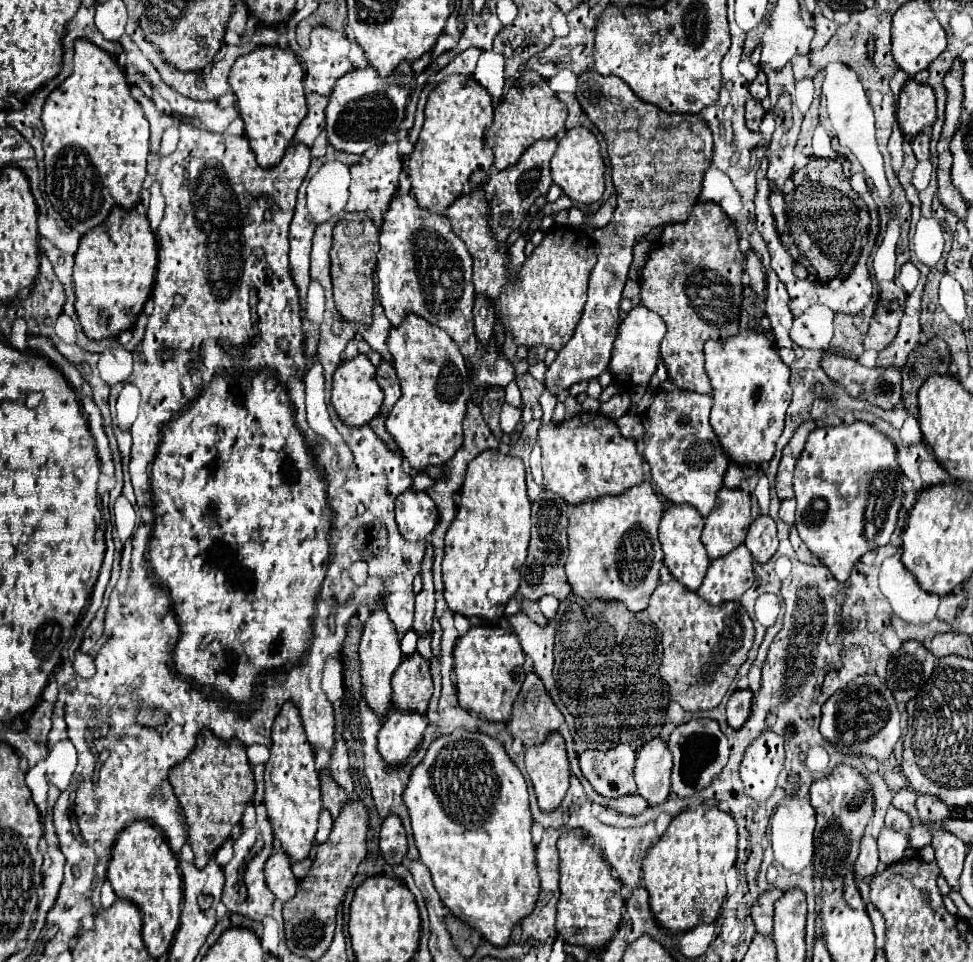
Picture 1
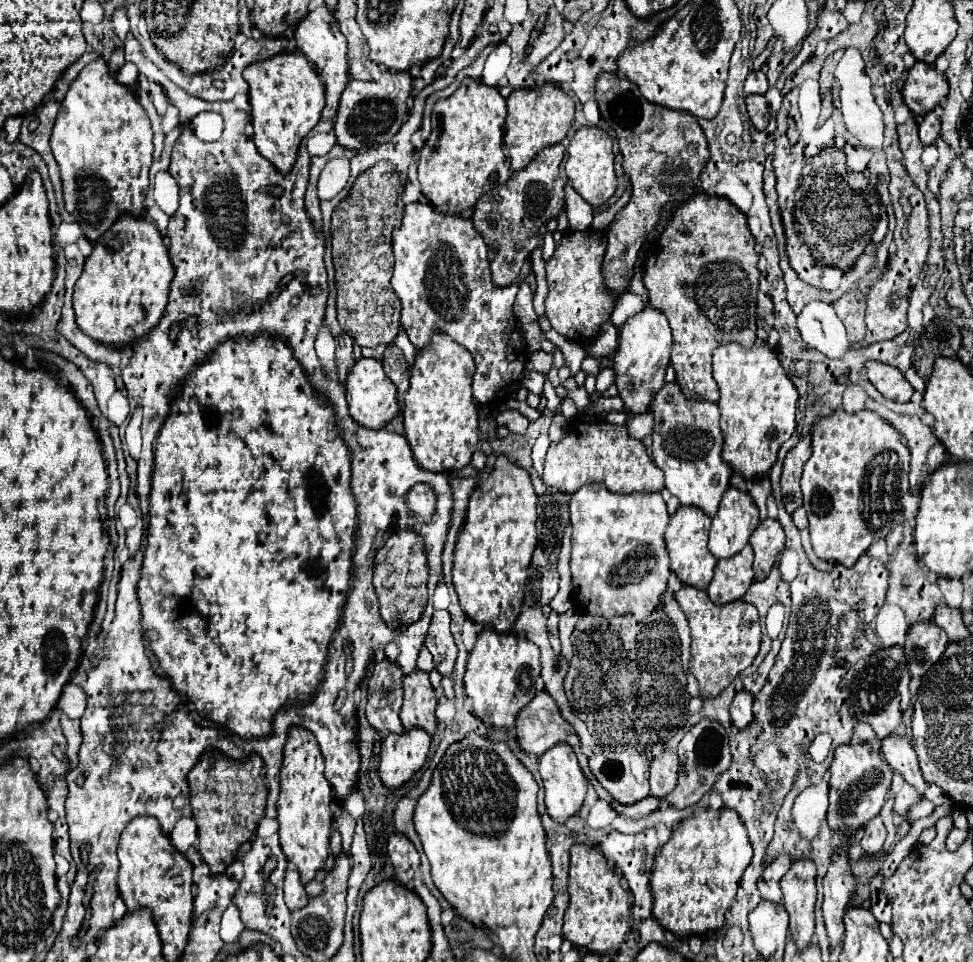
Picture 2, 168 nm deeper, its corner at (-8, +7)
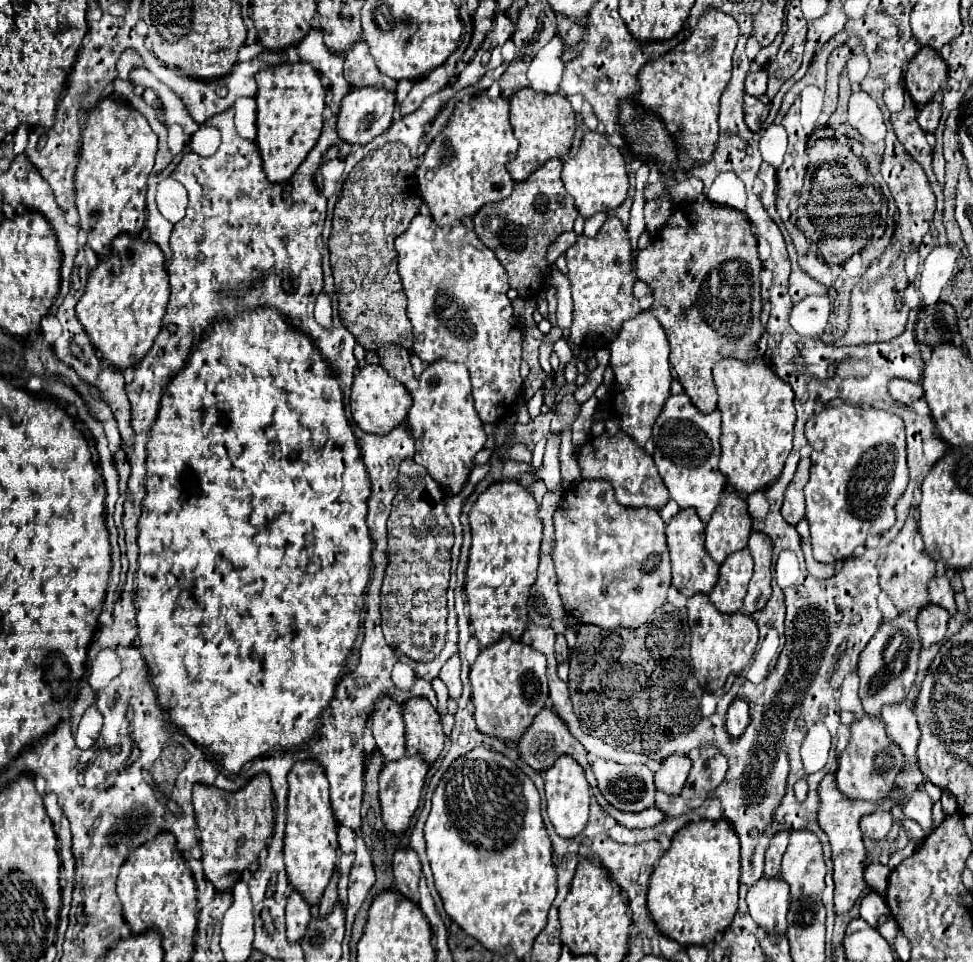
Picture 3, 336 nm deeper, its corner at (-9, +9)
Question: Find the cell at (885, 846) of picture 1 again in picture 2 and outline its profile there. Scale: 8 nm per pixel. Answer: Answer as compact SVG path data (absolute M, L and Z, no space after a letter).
M892 735L890 739L882 739L882 755L888 765L898 771L916 791L926 791L928 785L922 779L916 753L912 743L902 735Z

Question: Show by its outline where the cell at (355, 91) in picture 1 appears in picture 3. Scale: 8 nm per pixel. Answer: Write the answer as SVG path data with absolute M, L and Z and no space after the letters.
M351 89L341 103L337 133L345 143L365 145L389 129L395 111L395 93L383 89Z

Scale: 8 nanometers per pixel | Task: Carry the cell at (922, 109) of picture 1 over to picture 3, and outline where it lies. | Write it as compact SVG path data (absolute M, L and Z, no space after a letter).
M921 47L921 51L909 61L905 71L905 87L917 105L925 105L945 87L947 75L947 63L941 55L931 47Z

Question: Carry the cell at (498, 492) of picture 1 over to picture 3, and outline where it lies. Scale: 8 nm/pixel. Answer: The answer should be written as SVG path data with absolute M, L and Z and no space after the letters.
M515 481L493 483L473 505L469 515L473 543L469 553L467 567L467 605L469 617L473 625L473 635L479 641L479 647L485 649L501 639L501 635L509 635L515 641L521 639L527 629L527 601L531 585L537 581L537 565L539 565L539 547L541 547L541 519L537 515L537 503L533 495Z

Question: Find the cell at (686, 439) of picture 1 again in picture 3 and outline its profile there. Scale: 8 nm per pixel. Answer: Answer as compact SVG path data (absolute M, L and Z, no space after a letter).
M679 393L679 395L671 395L661 411L661 415L655 421L655 429L653 429L653 443L655 443L655 453L653 459L659 467L659 475L665 481L665 487L669 489L671 499L681 507L693 507L699 515L699 519L703 523L707 523L719 503L721 491L725 487L725 477L719 471L719 437L721 437L721 417L719 411L713 411L709 415L699 413L699 409L695 409L695 405L689 403L689 397Z

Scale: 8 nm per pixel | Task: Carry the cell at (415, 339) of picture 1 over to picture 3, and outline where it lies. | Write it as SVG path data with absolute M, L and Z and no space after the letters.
M435 361L425 367L419 377L419 387L411 393L413 407L409 411L407 423L415 439L413 461L423 465L427 473L445 487L447 493L457 495L475 467L475 455L485 447L487 435L483 431L483 421L473 407L469 371L465 365L453 361Z

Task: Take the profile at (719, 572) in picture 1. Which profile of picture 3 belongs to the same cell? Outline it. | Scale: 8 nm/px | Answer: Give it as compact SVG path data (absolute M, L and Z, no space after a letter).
M747 549L731 553L719 571L719 581L709 599L721 613L737 613L741 609L747 585L753 575L753 561Z

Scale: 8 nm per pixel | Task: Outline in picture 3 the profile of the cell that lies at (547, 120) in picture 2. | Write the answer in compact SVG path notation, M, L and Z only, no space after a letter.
M521 89L509 99L509 103L511 103L511 125L519 141L519 151L509 165L509 173L513 181L525 181L535 169L539 169L549 159L553 157L565 159L569 155L573 135L577 129L577 117L571 103L561 93L549 95L533 89Z

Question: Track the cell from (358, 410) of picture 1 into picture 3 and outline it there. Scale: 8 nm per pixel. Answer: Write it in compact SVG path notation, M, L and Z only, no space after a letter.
M365 365L353 381L349 409L351 409L355 423L367 433L385 435L387 431L395 429L399 423L405 421L411 405L413 405L411 393L405 389L403 383L399 383L395 377L387 375L381 369L381 365Z

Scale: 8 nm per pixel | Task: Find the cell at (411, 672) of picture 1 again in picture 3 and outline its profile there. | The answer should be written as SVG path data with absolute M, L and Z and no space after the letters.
M409 699L403 705L407 755L421 755L431 767L443 751L445 733L435 707L425 699Z

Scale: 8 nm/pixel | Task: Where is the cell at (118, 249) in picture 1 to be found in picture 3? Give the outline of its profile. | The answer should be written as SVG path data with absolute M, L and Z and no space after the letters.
M119 235L113 241L113 253L109 259L99 259L99 265L91 271L91 281L87 281L87 293L81 297L77 305L77 317L81 325L85 327L85 333L89 335L93 347L101 353L101 357L115 369L127 369L137 367L139 361L147 355L151 349L159 329L161 321L167 309L169 301L169 277L165 271L165 259L163 251L143 239L133 239L129 235Z

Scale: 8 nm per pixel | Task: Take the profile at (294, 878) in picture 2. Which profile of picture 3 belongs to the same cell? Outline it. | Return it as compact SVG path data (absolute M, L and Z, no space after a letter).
M293 891L293 895L287 901L285 917L287 917L287 921L285 921L285 925L287 925L287 939L291 943L301 941L305 931L307 931L307 925L311 921L311 915L309 915L307 901L303 901L303 897L297 891Z

